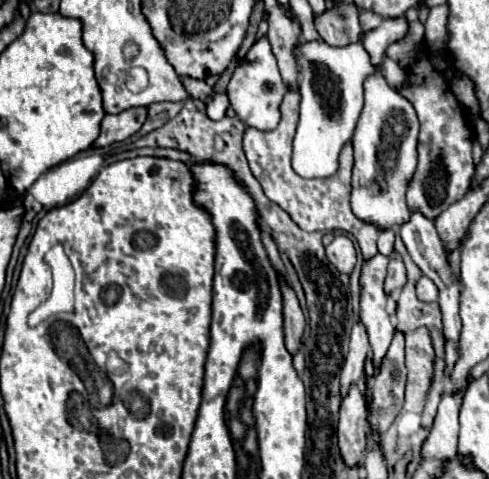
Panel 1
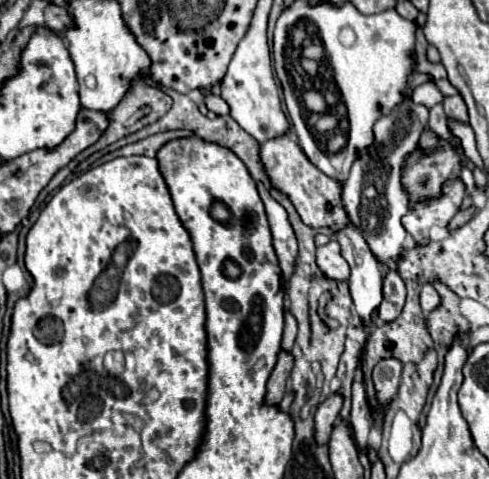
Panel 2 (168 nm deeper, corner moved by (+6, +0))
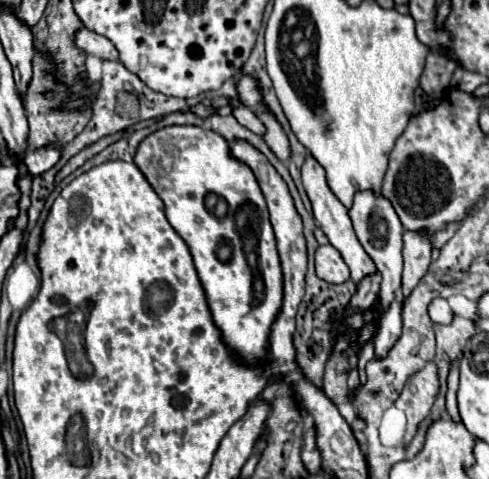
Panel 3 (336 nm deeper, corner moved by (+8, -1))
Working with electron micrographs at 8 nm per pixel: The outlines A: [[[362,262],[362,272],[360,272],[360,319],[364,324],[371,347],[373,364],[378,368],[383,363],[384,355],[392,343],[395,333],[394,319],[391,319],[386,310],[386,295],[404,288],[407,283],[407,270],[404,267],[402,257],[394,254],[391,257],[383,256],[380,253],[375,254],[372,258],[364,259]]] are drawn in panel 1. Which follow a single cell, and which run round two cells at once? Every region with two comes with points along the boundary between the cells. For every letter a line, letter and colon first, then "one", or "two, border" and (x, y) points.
A: two, border (390, 257), (383, 283), (383, 290), (386, 294)

